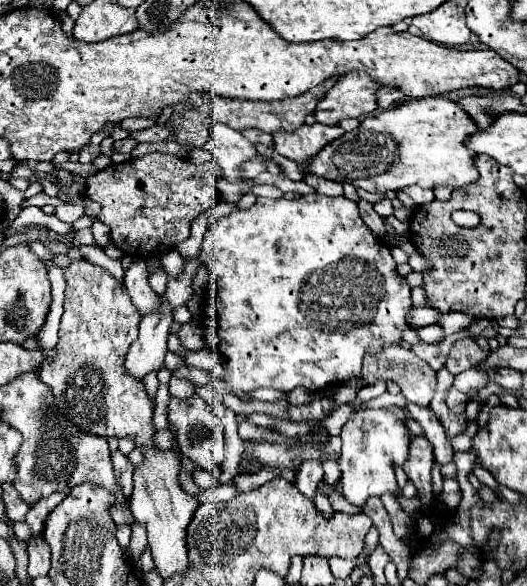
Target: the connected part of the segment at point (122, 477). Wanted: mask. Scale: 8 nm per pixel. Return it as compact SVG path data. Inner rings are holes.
M116 450L116 452L112 454L112 464L114 464L116 480L120 482L120 486L122 486L122 490L124 490L124 496L130 498L130 494L132 494L132 474L134 474L132 462L128 460L126 454L122 454L120 450Z

